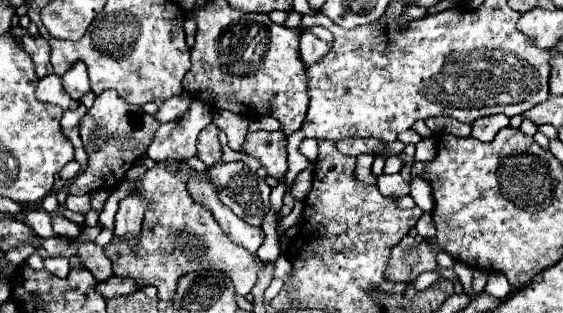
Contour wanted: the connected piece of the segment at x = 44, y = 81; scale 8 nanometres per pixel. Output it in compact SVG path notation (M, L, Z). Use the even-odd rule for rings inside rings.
M46 75L40 79L38 87L36 87L36 97L42 103L50 103L50 105L58 105L62 109L76 109L80 103L70 99L70 95L66 95L66 91L62 91L62 83L58 75Z

